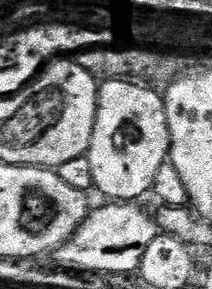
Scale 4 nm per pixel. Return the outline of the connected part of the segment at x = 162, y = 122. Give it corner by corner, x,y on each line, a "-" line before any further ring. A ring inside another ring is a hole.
108,79
99,83
97,121
93,125
91,147
86,156
93,169
94,190
111,201
139,201
143,194
155,186
157,169
168,162
171,153
169,121
165,117
163,95
156,88
129,79

